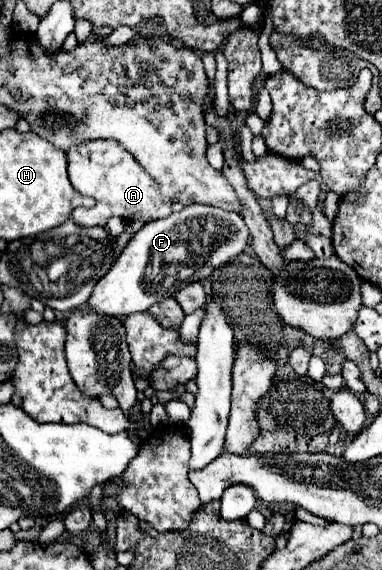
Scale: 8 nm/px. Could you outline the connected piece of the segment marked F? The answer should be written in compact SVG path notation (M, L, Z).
M190 204L166 218L146 222L126 244L112 268L96 282L90 306L108 316L146 312L152 304L174 296L192 282L204 282L210 274L234 260L248 246L248 228L240 214L208 204Z

